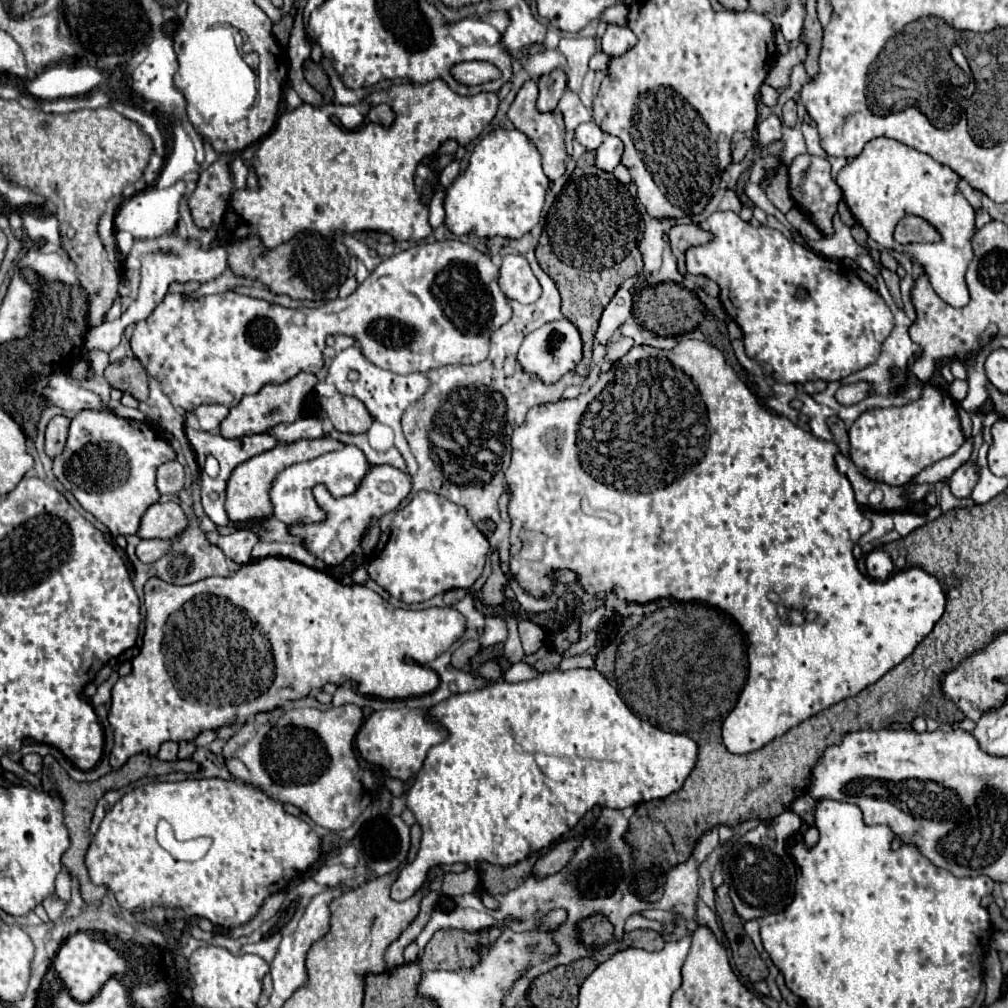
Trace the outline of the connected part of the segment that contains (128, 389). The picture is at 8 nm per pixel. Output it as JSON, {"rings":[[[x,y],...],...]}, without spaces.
{"rings":[[[135,357],[111,363],[105,369],[105,377],[111,387],[133,395],[137,401],[145,401],[149,397],[147,373]]]}

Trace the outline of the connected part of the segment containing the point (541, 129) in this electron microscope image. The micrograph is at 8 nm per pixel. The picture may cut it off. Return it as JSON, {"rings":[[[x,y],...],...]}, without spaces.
{"rings":[[[527,79],[521,85],[515,101],[511,103],[511,107],[507,111],[507,117],[539,149],[539,153],[543,155],[543,171],[545,171],[545,175],[551,181],[555,181],[555,179],[559,179],[563,175],[563,171],[565,171],[565,157],[567,157],[567,153],[565,153],[565,125],[563,125],[563,115],[559,111],[539,113],[535,101],[537,101],[537,81],[535,79]]]}

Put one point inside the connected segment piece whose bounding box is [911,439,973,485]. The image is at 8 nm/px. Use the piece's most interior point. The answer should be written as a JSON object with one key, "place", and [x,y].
{"place":[942,469]}

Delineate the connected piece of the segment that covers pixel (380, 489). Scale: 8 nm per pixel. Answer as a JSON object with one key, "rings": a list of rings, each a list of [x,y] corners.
{"rings":[[[377,465],[377,467],[369,469],[363,483],[359,485],[359,489],[353,495],[335,499],[335,497],[331,497],[331,493],[323,485],[317,485],[313,489],[313,495],[315,495],[315,501],[325,509],[327,519],[323,523],[317,523],[317,525],[289,527],[289,531],[293,535],[299,535],[301,539],[305,539],[307,541],[305,547],[315,557],[319,557],[323,563],[339,565],[355,551],[355,547],[359,545],[359,541],[365,533],[367,523],[373,517],[381,517],[389,511],[395,511],[397,505],[409,495],[409,491],[411,491],[411,477],[407,473],[403,473],[395,467],[389,467],[389,465]]]}

